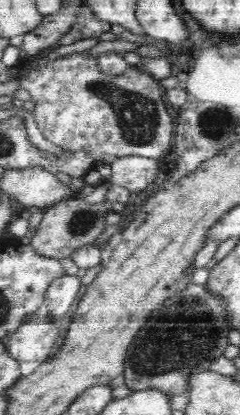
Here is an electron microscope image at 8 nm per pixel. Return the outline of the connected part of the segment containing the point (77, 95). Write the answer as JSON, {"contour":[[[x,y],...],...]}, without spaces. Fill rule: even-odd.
{"contour":[[[91,49],[56,57],[30,70],[20,79],[21,89],[32,95],[35,103],[34,119],[43,136],[64,150],[88,152],[90,158],[114,161],[116,157],[140,156],[157,159],[173,143],[174,123],[172,108],[164,99],[163,89],[156,79],[141,67],[130,66],[119,75],[99,68],[98,55]]]}

